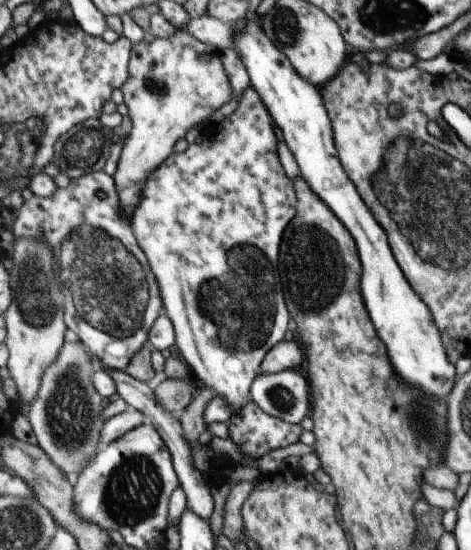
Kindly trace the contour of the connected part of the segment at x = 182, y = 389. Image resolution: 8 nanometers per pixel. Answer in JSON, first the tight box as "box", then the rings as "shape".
{"box":[152,379,198,419],"shape":[[[167,379],[163,380],[152,392],[155,401],[165,412],[179,419],[191,403],[198,387],[195,381]]]}

